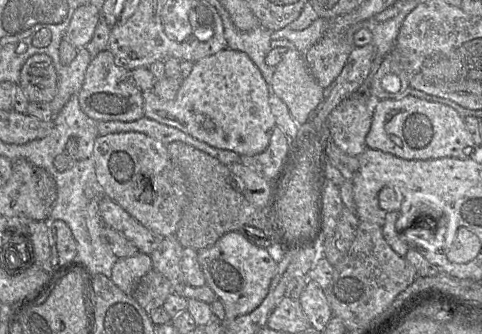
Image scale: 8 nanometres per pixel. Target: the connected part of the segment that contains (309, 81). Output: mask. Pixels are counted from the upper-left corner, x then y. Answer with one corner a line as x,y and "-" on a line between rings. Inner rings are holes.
289,48
275,67
270,90
286,104
292,118
298,125
309,121
310,114
322,101
324,94
324,89
310,73
304,59
304,54
296,48

